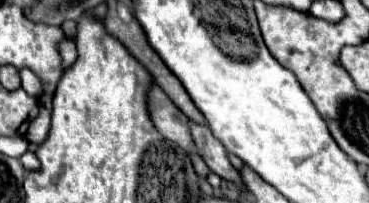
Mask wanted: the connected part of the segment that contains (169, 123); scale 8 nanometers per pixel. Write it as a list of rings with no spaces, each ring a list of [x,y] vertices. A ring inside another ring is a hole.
[[[152,82],[150,86],[146,94],[146,102],[148,102],[148,114],[154,128],[158,128],[158,132],[166,140],[176,142],[186,152],[194,152],[188,118],[174,106],[174,102],[166,96],[166,92],[162,92],[162,88],[156,82]]]

